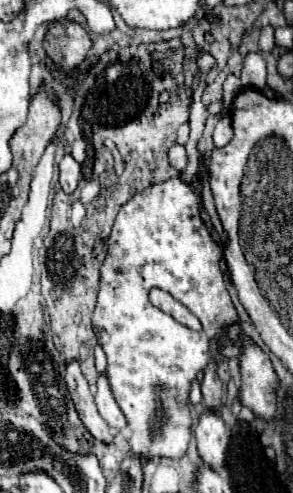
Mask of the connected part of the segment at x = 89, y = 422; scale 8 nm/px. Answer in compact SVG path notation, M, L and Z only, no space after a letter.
M70 361L66 365L66 385L68 385L68 391L74 399L74 405L76 405L76 411L82 419L82 423L86 425L86 429L100 441L104 443L112 443L112 433L110 433L110 427L108 423L100 417L96 405L94 405L94 397L90 393L90 387L88 387L88 381L84 379L82 371L80 371L80 363L78 361Z

